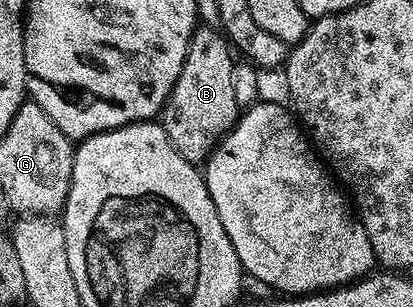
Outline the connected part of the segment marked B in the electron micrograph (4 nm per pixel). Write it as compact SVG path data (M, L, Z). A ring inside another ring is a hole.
M196 28L181 75L177 75L177 83L173 83L173 91L163 104L162 127L175 150L189 162L206 162L212 149L235 128L241 116L241 107L237 99L233 99L233 67L237 61L231 58L231 53L232 46L218 28Z

